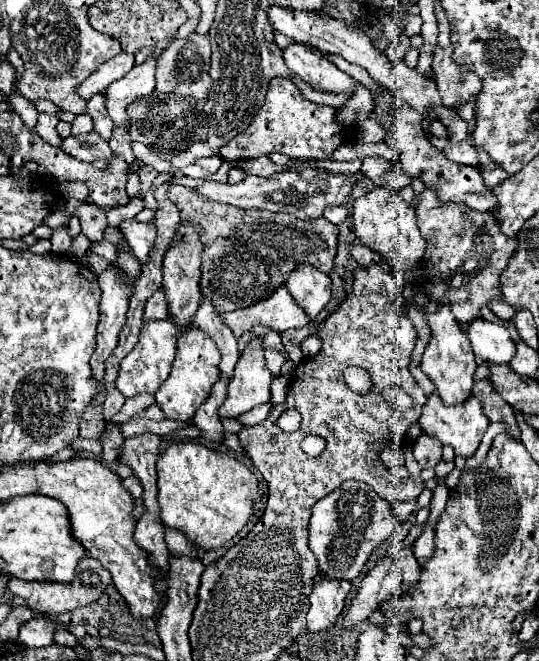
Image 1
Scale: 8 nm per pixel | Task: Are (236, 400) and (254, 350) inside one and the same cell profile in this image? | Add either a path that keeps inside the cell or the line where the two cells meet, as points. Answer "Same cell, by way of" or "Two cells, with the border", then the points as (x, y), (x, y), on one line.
Same cell, by way of (238, 401)

